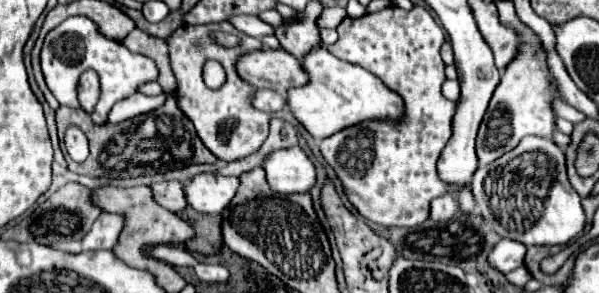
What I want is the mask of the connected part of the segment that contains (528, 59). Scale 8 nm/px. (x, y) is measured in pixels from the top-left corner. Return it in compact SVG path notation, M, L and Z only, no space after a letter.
M514 18L514 26L510 26L520 34L522 48L516 52L516 58L504 68L498 88L494 90L488 114L482 120L480 132L478 132L478 160L480 164L490 164L496 158L500 158L504 152L510 152L524 136L542 136L552 138L556 114L552 110L552 102L556 98L556 82L548 76L546 60L544 60L544 48L540 38L520 22L520 18Z

